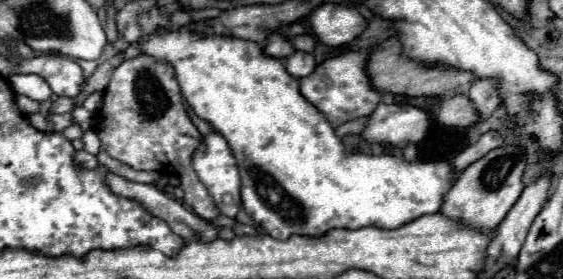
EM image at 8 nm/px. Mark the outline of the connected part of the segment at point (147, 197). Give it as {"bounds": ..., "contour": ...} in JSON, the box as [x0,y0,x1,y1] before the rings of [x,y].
{"bounds":[106,174,218,240],"contour":[[[108,174],[106,184],[116,194],[138,200],[150,214],[166,220],[166,224],[172,228],[172,232],[176,232],[184,240],[192,240],[192,236],[200,236],[200,240],[218,238],[218,228],[212,222],[206,222],[204,218],[196,216],[182,202],[166,196],[162,190],[158,190],[152,184],[128,182],[116,174]]]}

